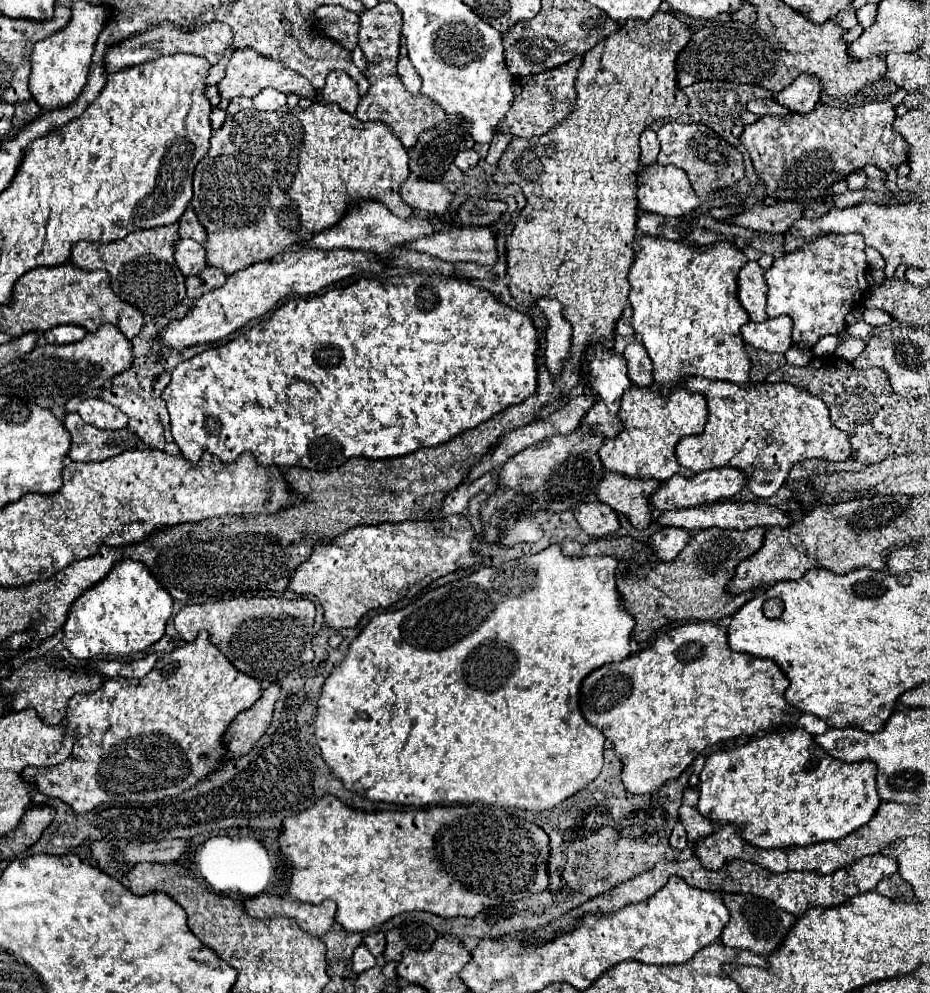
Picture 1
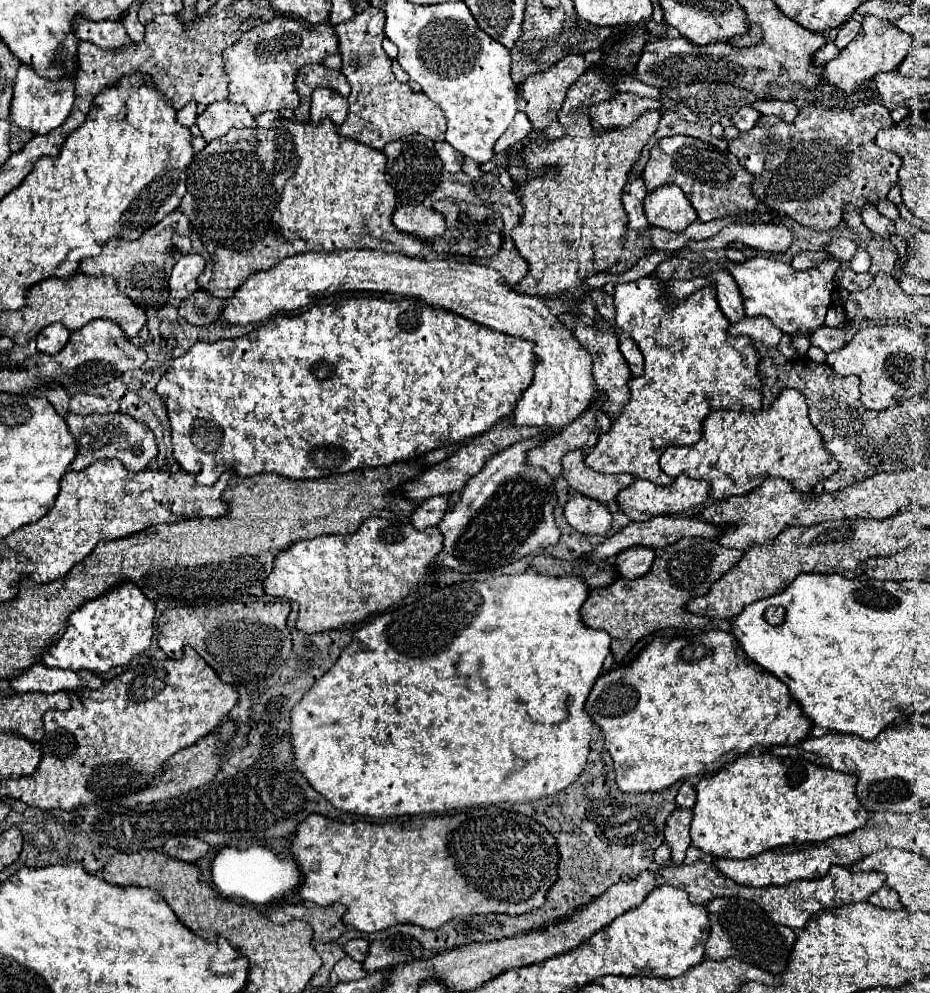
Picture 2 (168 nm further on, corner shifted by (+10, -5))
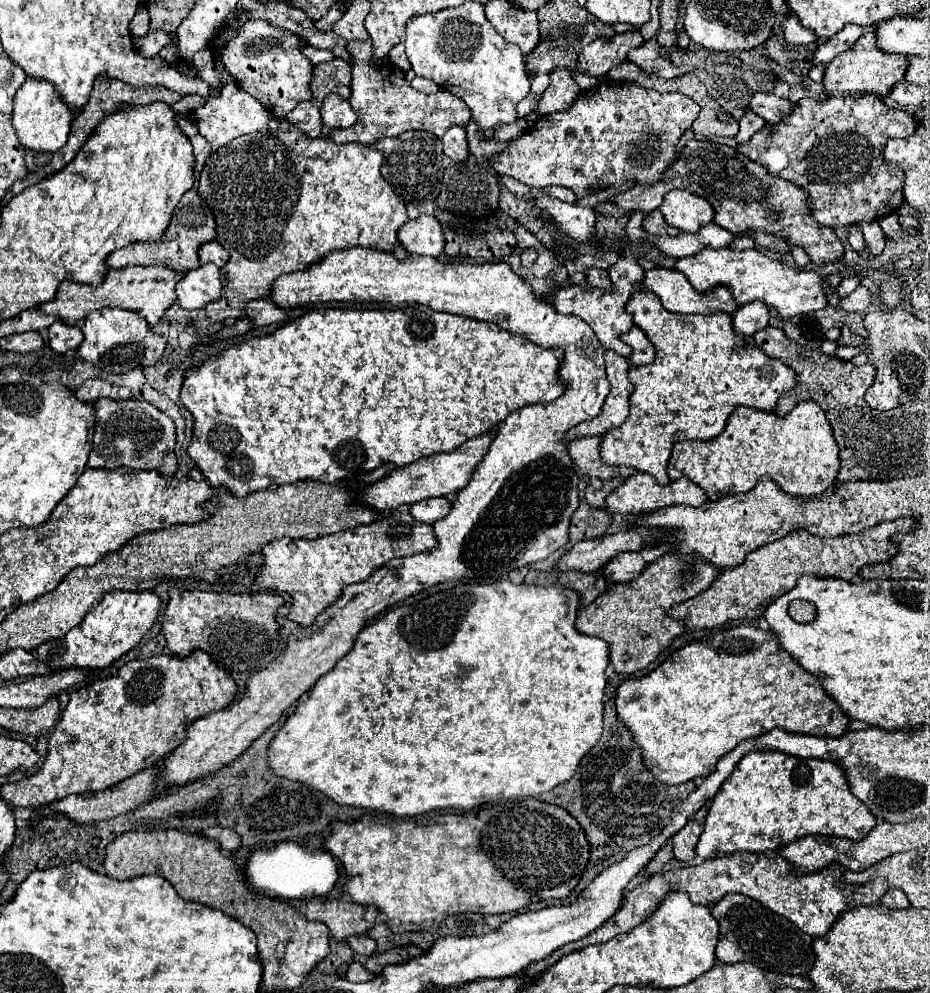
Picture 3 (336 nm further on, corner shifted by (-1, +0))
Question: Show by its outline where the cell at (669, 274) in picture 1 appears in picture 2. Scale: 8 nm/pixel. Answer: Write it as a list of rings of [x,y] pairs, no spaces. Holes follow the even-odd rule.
[[[648,275],[648,277],[642,277],[642,279],[636,279],[636,281],[630,281],[630,283],[618,283],[616,287],[614,287],[614,305],[616,305],[616,327],[618,329],[622,329],[624,333],[628,333],[634,341],[636,341],[636,345],[640,347],[640,351],[642,351],[642,355],[644,355],[644,359],[646,359],[646,363],[644,363],[644,373],[640,375],[640,377],[634,377],[634,379],[630,379],[628,381],[628,387],[630,387],[630,401],[628,401],[628,405],[624,407],[624,411],[616,417],[616,421],[612,423],[612,427],[610,427],[610,431],[606,431],[606,433],[602,433],[600,435],[600,439],[598,439],[598,443],[596,443],[596,447],[590,451],[590,455],[586,457],[586,465],[588,467],[592,467],[592,469],[596,469],[596,471],[600,471],[600,473],[630,473],[630,475],[634,475],[636,479],[648,479],[648,481],[652,481],[652,483],[656,483],[656,485],[672,485],[672,477],[668,477],[662,469],[660,469],[660,455],[664,453],[664,449],[668,447],[668,445],[692,445],[692,443],[696,443],[698,439],[700,439],[700,435],[702,435],[702,421],[704,421],[704,417],[710,413],[710,411],[714,411],[714,409],[718,409],[720,407],[720,401],[718,399],[722,399],[722,407],[728,407],[728,409],[748,409],[748,411],[754,411],[754,409],[760,409],[760,399],[762,399],[762,393],[760,393],[760,379],[756,377],[756,373],[758,373],[758,353],[756,353],[756,349],[752,347],[752,343],[746,339],[746,337],[730,337],[728,335],[728,327],[730,327],[730,321],[724,317],[724,313],[720,313],[720,307],[718,307],[718,301],[716,301],[716,287],[714,285],[706,285],[706,287],[702,287],[702,289],[698,289],[698,291],[694,291],[692,295],[688,295],[686,299],[672,299],[670,295],[666,295],[664,291],[664,279],[662,277],[658,277],[658,275]]]

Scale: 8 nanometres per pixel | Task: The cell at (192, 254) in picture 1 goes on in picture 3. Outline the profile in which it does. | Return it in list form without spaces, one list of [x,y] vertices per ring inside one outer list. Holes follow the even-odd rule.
[[[201,264],[197,270],[185,274],[177,284],[179,306],[185,310],[205,308],[209,302],[221,298],[221,274],[215,264]]]

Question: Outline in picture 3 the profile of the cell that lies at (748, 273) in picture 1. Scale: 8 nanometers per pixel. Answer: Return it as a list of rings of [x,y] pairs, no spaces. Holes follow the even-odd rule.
[[[655,268],[647,270],[639,290],[649,290],[659,296],[665,310],[675,314],[713,314],[713,312],[735,312],[737,304],[729,290],[715,288],[709,294],[695,292],[681,272]]]

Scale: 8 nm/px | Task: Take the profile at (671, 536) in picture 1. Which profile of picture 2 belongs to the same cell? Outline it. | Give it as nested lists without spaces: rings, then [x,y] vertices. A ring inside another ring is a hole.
[[[636,545],[626,551],[622,551],[616,557],[616,569],[620,575],[628,579],[636,579],[640,575],[646,575],[656,559],[656,551],[646,545]]]

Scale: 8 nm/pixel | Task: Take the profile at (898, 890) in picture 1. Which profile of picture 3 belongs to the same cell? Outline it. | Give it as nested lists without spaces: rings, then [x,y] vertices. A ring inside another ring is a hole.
[[[889,888],[887,892],[885,892],[885,896],[881,898],[881,904],[885,906],[885,908],[895,908],[895,910],[903,910],[903,908],[909,908],[909,900],[907,900],[907,896],[905,896],[905,892],[903,890],[899,890],[899,888]]]

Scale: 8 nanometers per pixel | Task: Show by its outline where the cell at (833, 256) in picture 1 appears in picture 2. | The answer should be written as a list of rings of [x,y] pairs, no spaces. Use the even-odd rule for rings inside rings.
[[[834,237],[824,247],[824,251],[830,255],[830,259],[806,271],[796,271],[788,263],[782,263],[772,257],[762,257],[762,255],[752,257],[744,265],[738,265],[732,261],[724,261],[724,265],[732,273],[732,277],[738,281],[738,287],[744,297],[744,311],[748,317],[764,315],[776,327],[780,327],[782,333],[788,333],[788,335],[808,333],[824,325],[824,315],[832,305],[832,293],[836,289],[834,275],[844,261],[852,261],[856,243],[846,237]]]

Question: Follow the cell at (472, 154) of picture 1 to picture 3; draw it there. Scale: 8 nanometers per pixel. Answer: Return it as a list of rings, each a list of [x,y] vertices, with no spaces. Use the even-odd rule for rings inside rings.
[[[451,126],[443,138],[443,152],[455,160],[455,162],[463,162],[469,154],[469,148],[467,148],[467,136],[465,136],[465,128],[463,126]]]

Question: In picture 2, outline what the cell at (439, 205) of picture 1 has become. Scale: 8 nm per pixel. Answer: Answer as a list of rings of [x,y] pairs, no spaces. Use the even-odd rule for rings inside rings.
[[[398,205],[392,215],[392,223],[404,233],[412,233],[428,241],[436,235],[442,235],[446,229],[444,215],[424,205]]]

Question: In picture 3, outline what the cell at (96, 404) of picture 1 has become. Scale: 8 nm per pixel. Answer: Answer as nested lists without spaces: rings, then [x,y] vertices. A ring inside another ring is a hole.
[[[95,378],[95,380],[85,380],[85,382],[81,384],[81,388],[75,392],[75,396],[77,396],[81,402],[95,402],[95,400],[99,400],[99,398],[103,398],[103,396],[113,398],[113,400],[127,400],[127,398],[131,398],[133,394],[131,394],[131,390],[125,388],[125,386],[113,386],[113,384],[105,382],[105,380]]]

